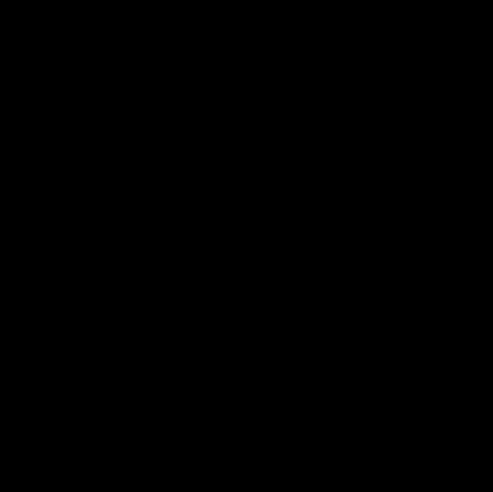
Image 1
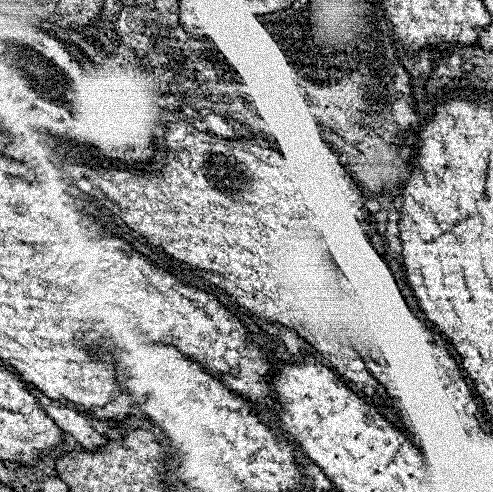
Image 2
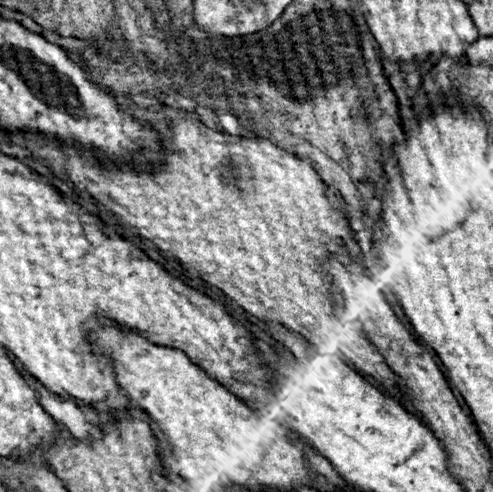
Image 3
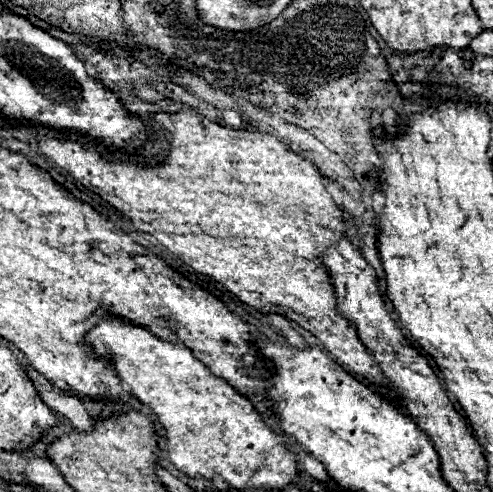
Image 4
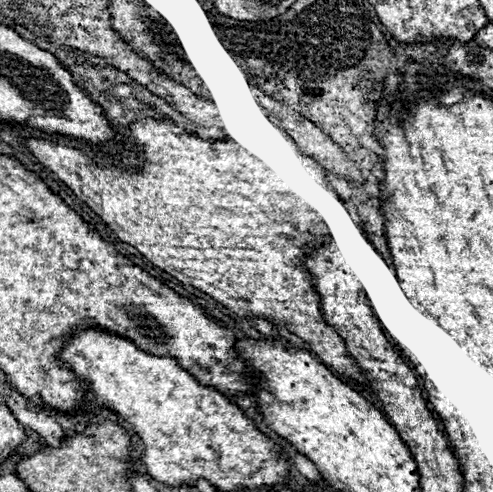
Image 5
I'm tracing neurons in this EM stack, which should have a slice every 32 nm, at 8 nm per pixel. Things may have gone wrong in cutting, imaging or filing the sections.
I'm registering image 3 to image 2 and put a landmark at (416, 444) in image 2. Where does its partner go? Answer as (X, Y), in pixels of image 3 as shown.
(439, 435)

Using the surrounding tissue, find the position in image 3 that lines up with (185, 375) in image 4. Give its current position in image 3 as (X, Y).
(181, 380)

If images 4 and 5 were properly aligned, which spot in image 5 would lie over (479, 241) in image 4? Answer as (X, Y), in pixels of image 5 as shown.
(491, 232)

